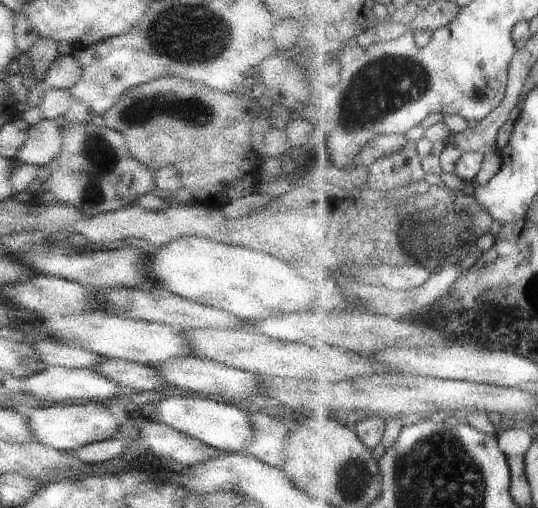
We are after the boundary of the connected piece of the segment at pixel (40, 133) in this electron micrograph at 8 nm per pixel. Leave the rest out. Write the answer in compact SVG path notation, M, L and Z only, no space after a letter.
M41 119L29 127L27 140L18 150L17 158L21 163L42 167L57 158L62 148L61 127L53 119Z

